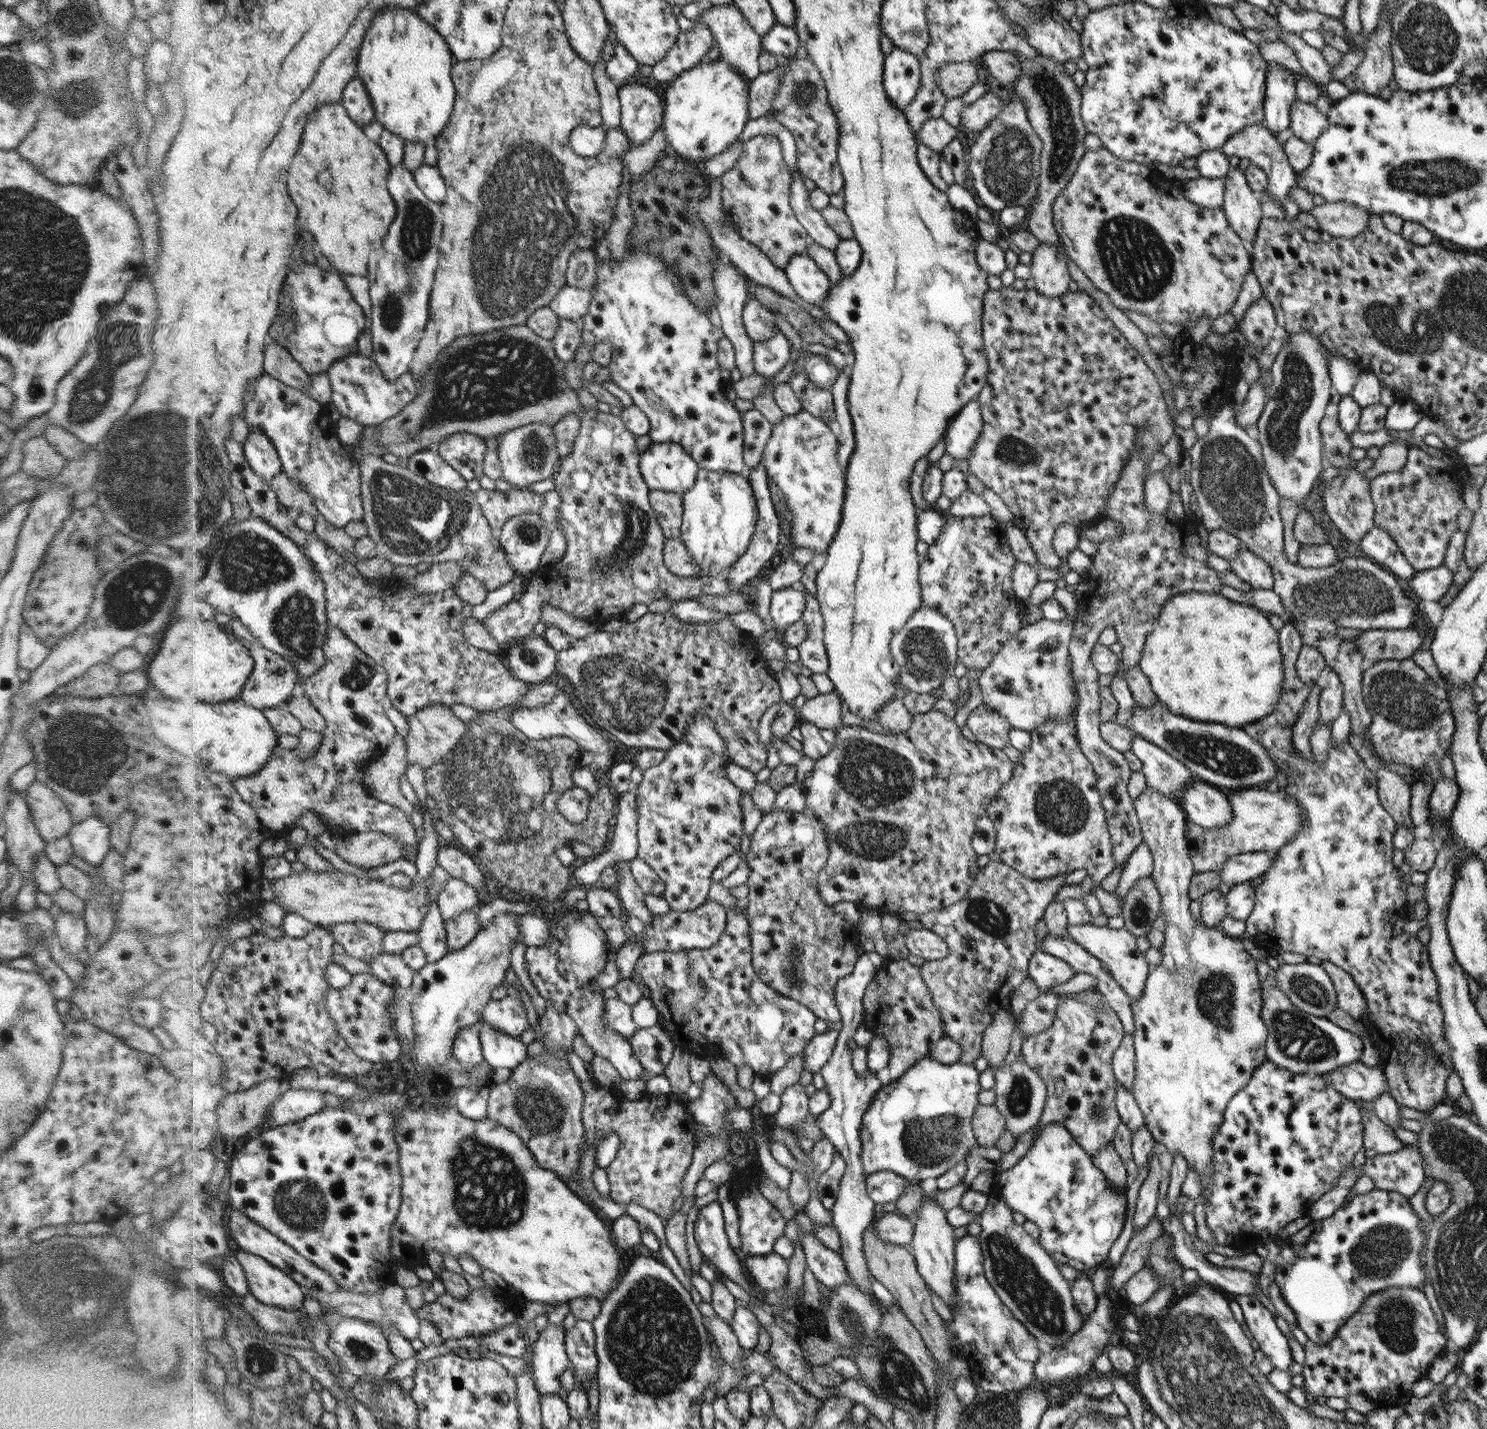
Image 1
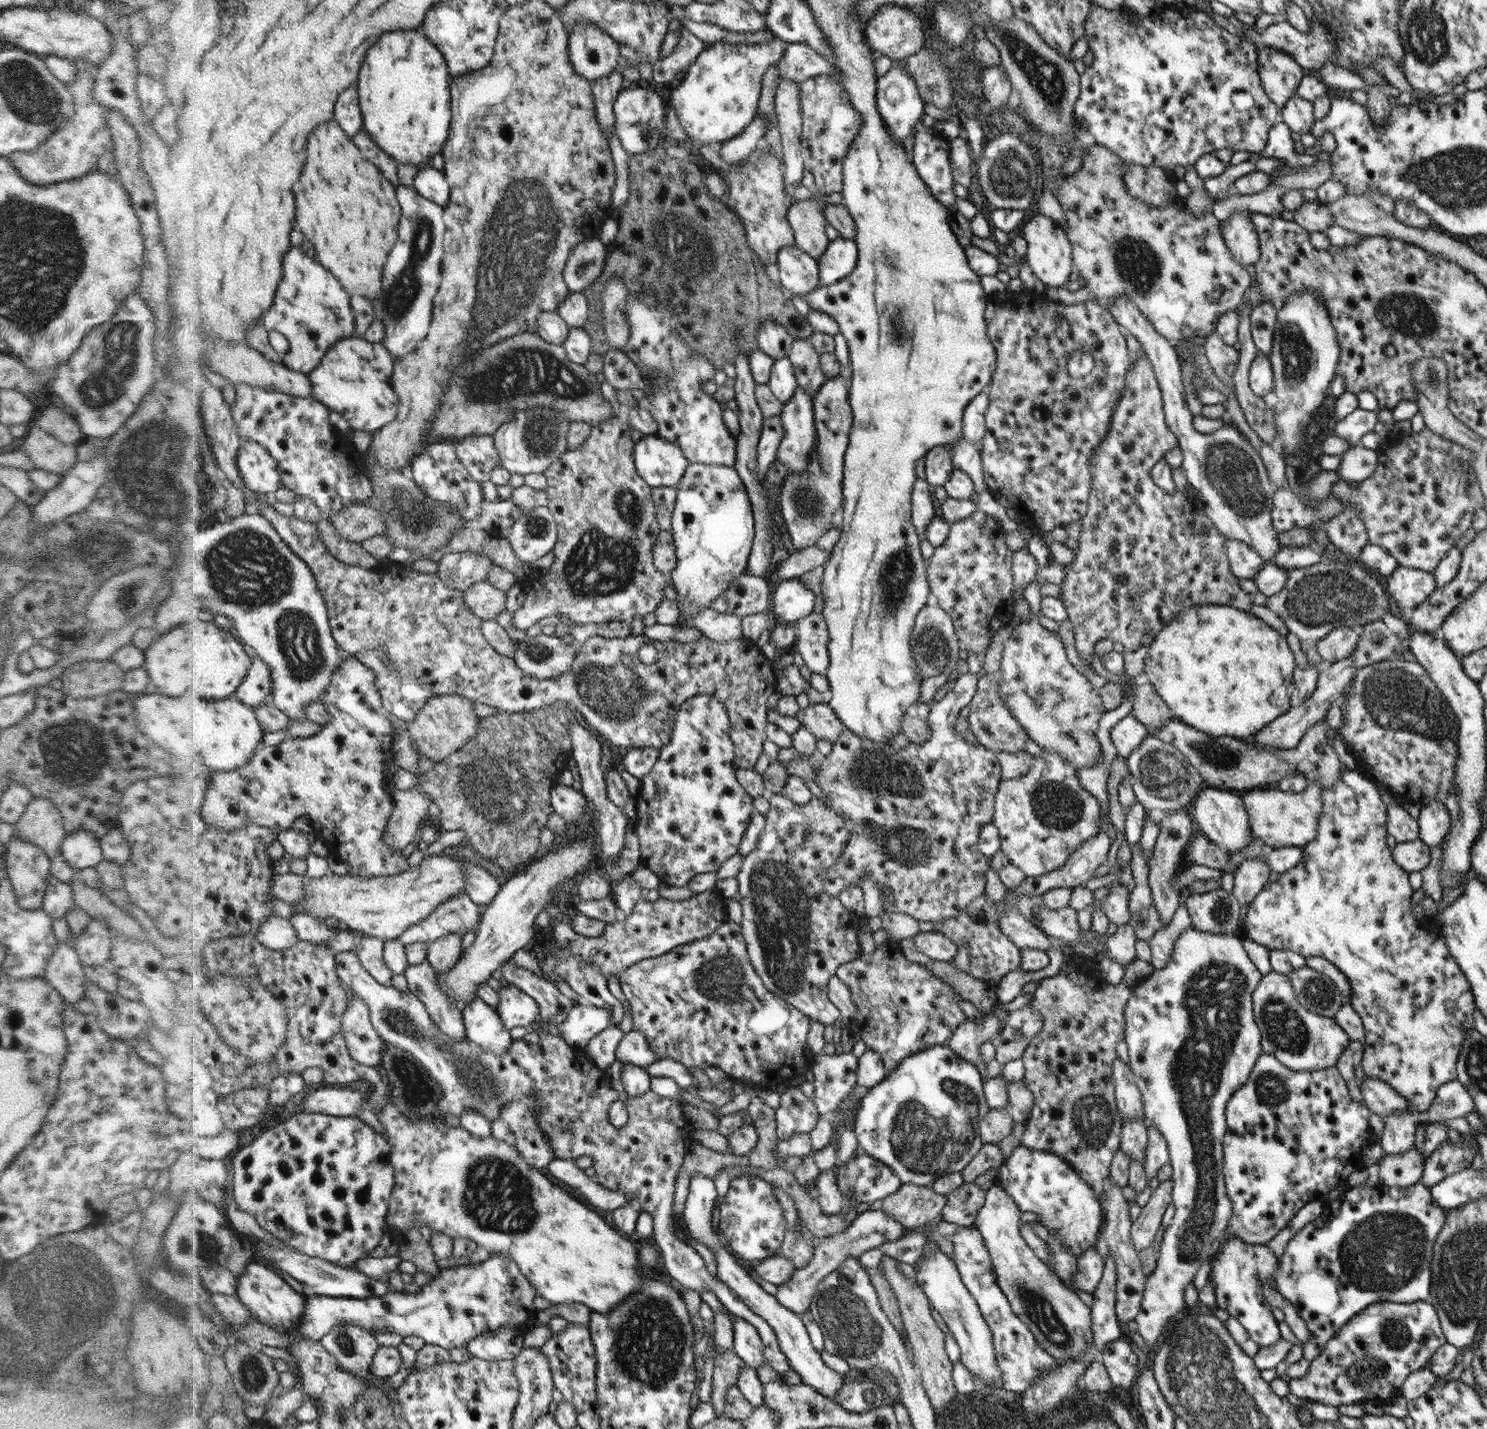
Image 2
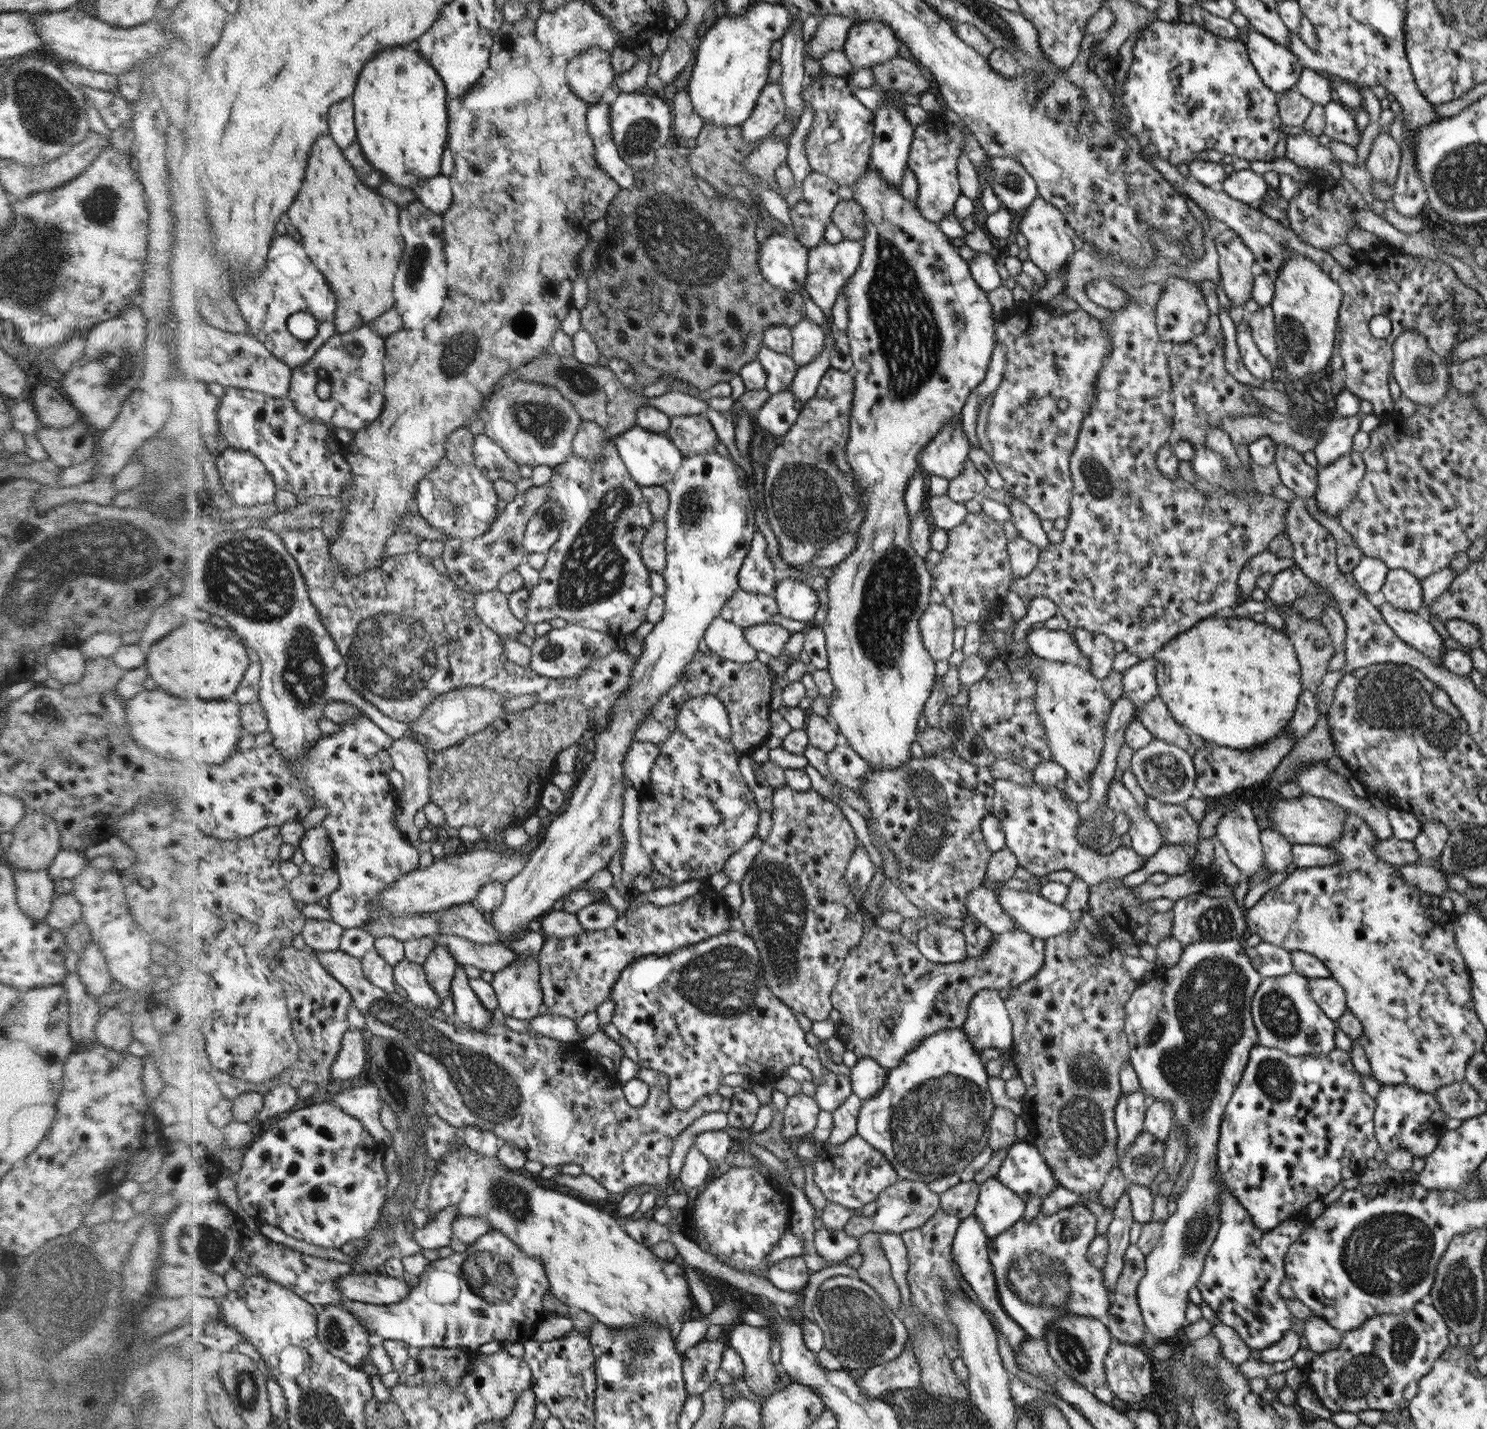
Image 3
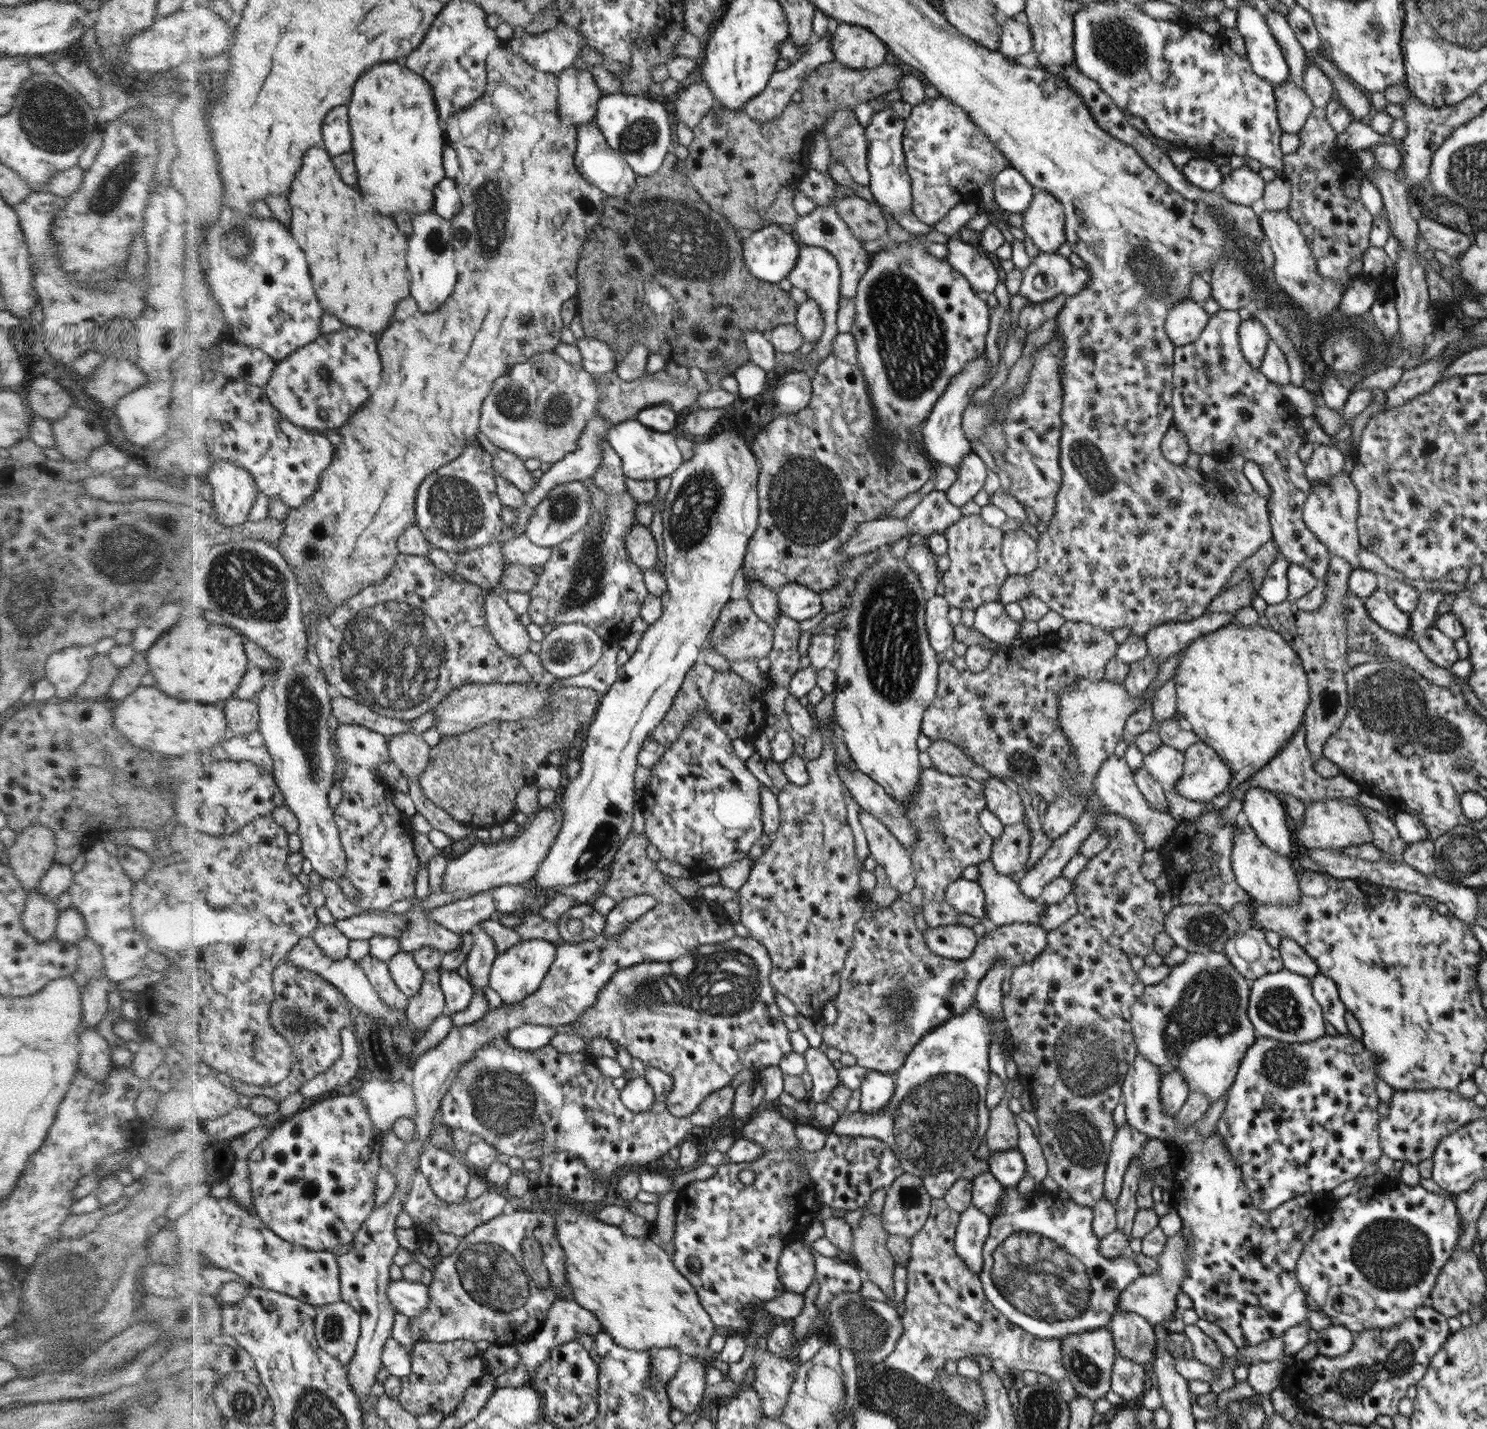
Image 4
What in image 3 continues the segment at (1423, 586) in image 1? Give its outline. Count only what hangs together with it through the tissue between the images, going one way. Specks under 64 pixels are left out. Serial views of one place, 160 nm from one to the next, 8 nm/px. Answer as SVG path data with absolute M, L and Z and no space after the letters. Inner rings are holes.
M1402 568L1389 570L1381 586L1382 594L1388 603L1400 610L1415 613L1423 611L1421 590L1421 580Z

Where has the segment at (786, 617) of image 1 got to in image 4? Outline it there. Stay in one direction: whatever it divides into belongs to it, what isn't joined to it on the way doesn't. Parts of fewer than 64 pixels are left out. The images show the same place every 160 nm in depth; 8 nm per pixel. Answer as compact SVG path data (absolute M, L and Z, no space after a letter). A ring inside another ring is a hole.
M798 583L784 585L777 594L777 601L779 610L799 623L814 618L822 610L818 593Z

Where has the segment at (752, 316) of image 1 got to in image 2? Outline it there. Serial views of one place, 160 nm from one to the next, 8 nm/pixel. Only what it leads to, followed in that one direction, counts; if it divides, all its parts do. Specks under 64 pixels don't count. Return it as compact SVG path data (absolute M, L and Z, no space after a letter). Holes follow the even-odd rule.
M772 320L761 322L756 336L758 348L774 359L789 356L793 339L784 326Z

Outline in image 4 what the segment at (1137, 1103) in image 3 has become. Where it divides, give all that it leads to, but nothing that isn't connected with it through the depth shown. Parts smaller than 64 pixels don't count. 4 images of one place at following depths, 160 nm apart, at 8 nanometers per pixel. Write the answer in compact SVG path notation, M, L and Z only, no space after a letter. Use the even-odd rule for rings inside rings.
M1127 1123L1116 1131L1115 1144L1107 1163L1106 1192L1103 1194L1108 1202L1117 1204L1131 1158L1141 1150L1147 1137Z

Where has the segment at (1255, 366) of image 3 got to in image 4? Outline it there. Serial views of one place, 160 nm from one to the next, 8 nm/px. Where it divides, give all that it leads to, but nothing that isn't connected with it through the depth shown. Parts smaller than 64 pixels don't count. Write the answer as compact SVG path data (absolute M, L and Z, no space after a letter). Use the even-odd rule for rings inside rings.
M1253 317L1243 320L1239 326L1239 342L1247 361L1259 368L1269 343L1266 326Z

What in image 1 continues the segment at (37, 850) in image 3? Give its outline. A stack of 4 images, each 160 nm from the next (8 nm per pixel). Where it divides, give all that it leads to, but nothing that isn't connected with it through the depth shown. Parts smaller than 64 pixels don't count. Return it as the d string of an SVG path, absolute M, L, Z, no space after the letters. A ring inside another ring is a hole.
M34 780L27 788L25 801L30 809L32 822L46 843L69 834L71 815L57 792Z

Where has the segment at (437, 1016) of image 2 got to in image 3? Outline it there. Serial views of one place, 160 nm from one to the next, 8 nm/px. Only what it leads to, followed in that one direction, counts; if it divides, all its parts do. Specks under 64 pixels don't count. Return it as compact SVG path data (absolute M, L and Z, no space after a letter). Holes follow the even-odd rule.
M402 960L395 968L397 982L407 991L408 998L427 1010L436 1010L442 1004L442 998L436 994L430 984L425 966L412 960Z

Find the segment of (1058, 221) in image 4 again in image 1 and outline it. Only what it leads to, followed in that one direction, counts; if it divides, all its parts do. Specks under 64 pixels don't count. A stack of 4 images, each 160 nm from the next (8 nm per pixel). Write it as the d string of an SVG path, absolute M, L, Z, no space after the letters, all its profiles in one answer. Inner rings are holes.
M1040 243L1032 253L1031 278L1035 280L1036 290L1048 298L1059 297L1068 290L1070 274L1064 253L1056 245Z

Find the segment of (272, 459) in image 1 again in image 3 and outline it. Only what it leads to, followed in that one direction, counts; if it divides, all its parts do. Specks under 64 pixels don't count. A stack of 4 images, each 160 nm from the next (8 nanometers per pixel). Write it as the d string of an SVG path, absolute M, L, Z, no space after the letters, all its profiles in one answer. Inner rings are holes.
M228 448L214 458L220 467L224 489L236 503L254 506L276 502L280 488L257 454L245 449Z

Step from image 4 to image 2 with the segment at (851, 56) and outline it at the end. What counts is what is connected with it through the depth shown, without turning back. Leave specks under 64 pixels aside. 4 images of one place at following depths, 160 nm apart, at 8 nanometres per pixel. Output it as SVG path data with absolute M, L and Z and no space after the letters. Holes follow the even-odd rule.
M888 4L878 9L877 13L866 21L863 35L873 52L880 52L881 55L896 62L918 54L919 50L930 44L930 35L923 30L922 21L908 13L907 6L900 5Z

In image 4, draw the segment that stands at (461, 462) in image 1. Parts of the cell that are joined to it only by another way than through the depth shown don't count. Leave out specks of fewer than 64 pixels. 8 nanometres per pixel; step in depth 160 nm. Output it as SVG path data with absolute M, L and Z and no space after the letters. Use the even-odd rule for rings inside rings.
M500 450L494 458L496 476L508 480L523 493L530 492L536 485L537 480L530 476L530 472L524 466L524 461L520 461L515 454Z

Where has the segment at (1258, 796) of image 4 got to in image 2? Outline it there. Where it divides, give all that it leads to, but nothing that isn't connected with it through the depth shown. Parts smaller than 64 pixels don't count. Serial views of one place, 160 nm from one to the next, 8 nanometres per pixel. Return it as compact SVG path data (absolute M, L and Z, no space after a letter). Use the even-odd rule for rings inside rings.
M1262 857L1242 861L1234 871L1234 888L1232 895L1238 900L1240 908L1252 904L1252 900L1269 882L1271 868Z

